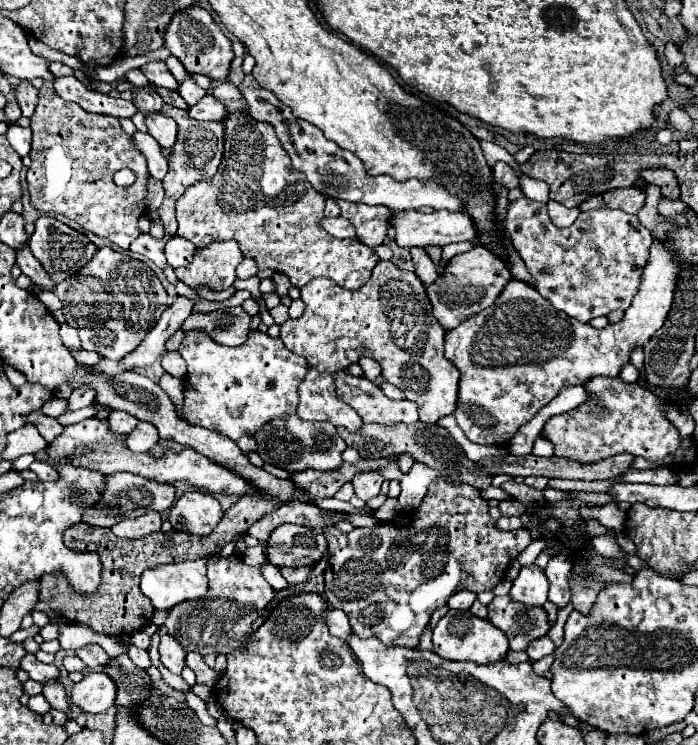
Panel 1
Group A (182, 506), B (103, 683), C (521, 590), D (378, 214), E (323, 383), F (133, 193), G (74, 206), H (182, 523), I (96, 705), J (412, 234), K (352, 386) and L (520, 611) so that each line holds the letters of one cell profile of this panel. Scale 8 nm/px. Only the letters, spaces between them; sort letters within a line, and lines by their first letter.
A H
B I
C
D
E
F G
J
K
L

